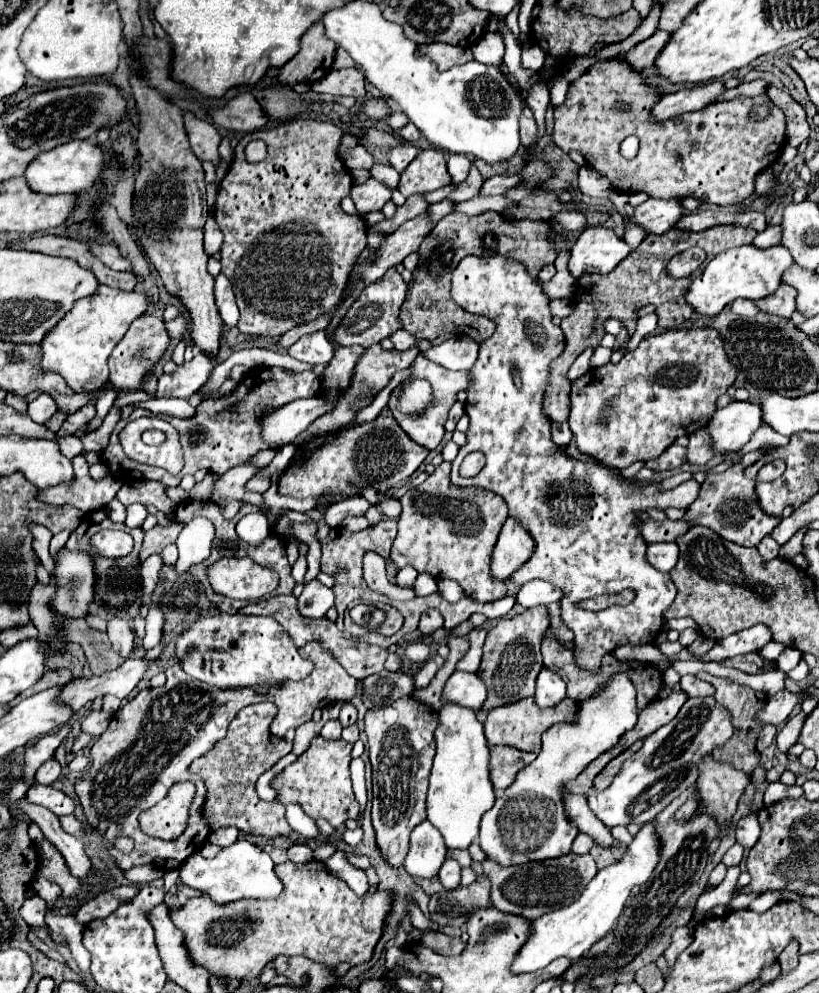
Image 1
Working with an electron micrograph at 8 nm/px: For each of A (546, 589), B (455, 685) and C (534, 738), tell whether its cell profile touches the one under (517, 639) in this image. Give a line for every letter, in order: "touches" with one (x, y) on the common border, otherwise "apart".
A: touches (536, 605)
B: touches (486, 689)
C: touches (506, 704)

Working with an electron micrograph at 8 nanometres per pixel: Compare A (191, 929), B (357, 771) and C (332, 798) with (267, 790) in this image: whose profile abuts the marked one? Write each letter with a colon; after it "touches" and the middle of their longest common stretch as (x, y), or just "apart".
A: apart
B: apart
C: touches (279, 774)

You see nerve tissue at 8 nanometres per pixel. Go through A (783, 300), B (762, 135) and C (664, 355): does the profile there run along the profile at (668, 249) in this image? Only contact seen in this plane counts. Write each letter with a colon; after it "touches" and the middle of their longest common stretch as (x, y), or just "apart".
A: apart
B: apart
C: touches (569, 401)

